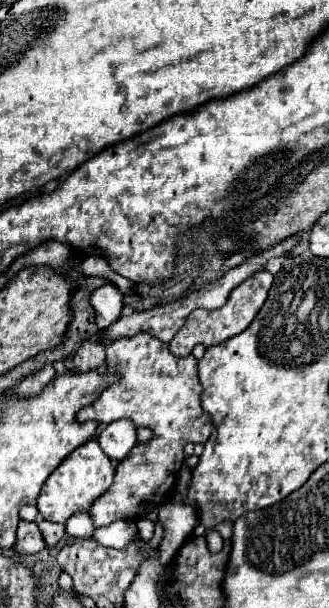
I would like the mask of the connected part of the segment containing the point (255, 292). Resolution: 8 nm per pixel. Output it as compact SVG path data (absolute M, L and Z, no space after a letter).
M268 270L256 272L254 276L250 276L248 280L244 280L242 284L238 284L232 290L232 294L230 294L230 298L228 298L228 302L226 302L224 308L220 308L220 310L202 310L202 308L194 310L186 318L184 326L170 340L170 352L178 354L178 356L188 356L196 344L202 344L202 346L210 348L214 344L220 344L220 342L224 342L224 340L228 340L228 338L244 332L250 326L250 322L256 318L256 314L262 308L262 304L266 302L272 282L274 282L274 276Z

